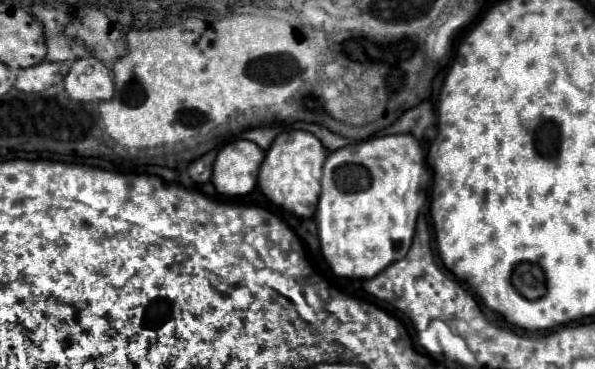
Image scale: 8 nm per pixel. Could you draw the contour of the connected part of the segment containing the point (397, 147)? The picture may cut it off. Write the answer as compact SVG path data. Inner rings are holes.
M408 133L372 137L354 145L346 145L328 155L322 169L322 195L314 219L318 225L322 255L338 277L370 279L376 277L390 263L406 257L412 245L418 211L428 195L428 191L424 191L426 189L424 161L426 161L424 149Z

